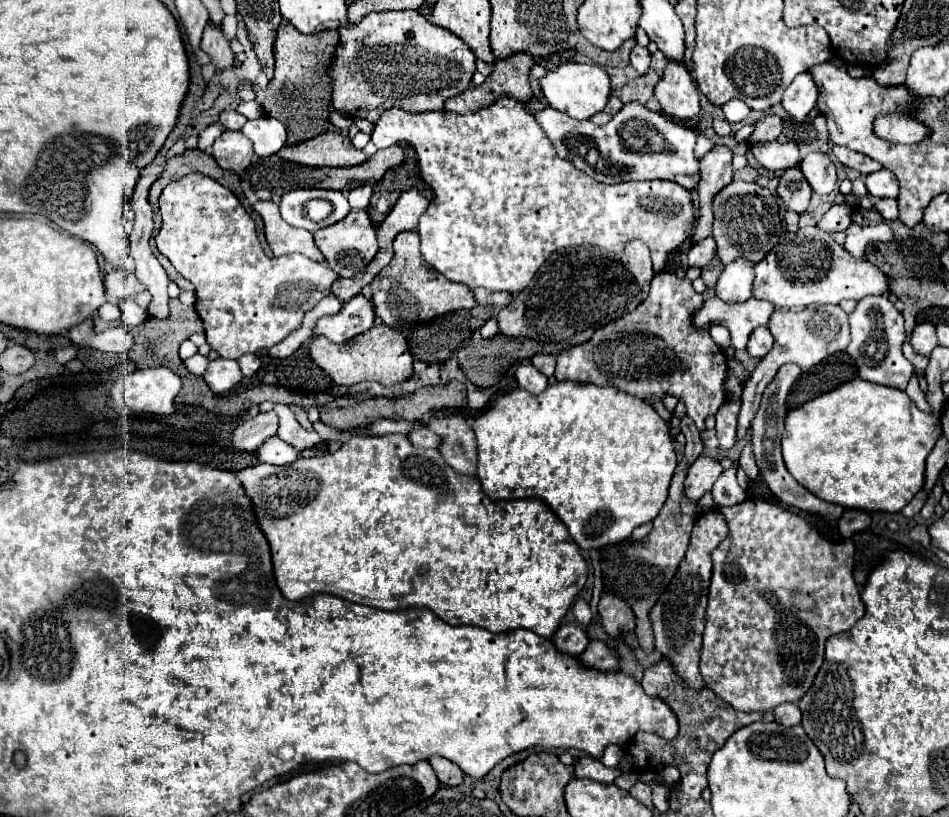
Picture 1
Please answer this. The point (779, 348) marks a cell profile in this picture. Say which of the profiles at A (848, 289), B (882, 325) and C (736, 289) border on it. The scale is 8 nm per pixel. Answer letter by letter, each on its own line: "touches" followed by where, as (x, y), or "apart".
A: touches (783, 308)
B: touches (850, 332)
C: apart

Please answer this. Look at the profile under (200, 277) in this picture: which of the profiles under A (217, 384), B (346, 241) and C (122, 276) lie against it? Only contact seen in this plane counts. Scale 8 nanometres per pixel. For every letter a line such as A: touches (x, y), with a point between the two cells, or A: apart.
A: touches (228, 358)
B: touches (331, 269)
C: apart

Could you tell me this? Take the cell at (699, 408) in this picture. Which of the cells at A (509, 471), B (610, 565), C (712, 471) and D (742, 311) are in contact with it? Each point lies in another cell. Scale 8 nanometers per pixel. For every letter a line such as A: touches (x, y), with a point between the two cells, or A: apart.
A: touches (592, 383)
B: touches (693, 422)
C: apart
D: touches (693, 319)

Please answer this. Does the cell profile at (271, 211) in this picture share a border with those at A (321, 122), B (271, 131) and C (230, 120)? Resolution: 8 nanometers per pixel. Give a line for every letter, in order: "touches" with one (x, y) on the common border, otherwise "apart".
A: apart
B: apart
C: apart

